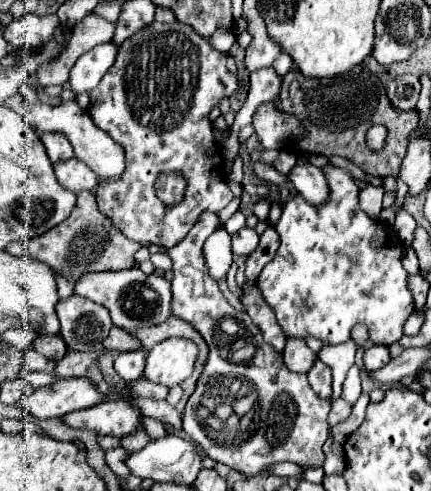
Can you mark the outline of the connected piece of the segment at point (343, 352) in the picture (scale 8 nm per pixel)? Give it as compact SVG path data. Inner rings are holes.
M347 341L347 343L341 343L341 345L323 347L317 353L317 359L331 369L331 375L333 375L333 395L341 395L341 385L345 381L345 375L355 365L355 351L357 351L355 343Z

